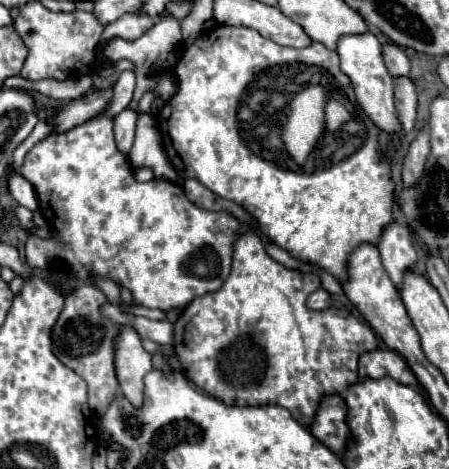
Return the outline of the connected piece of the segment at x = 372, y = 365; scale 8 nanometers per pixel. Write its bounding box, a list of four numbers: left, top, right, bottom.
[358,349,418,387]

